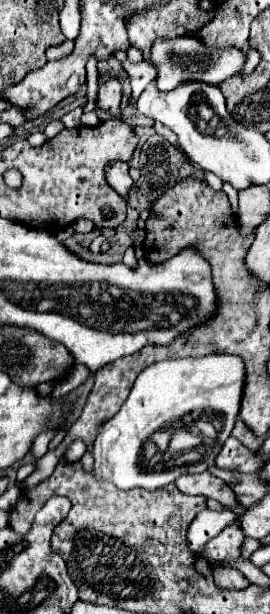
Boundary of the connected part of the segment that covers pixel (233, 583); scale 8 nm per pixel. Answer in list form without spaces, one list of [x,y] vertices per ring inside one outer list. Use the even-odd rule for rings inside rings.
[[[214,567],[213,578],[215,584],[222,589],[246,589],[250,581],[232,567]]]

